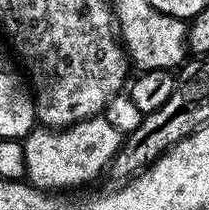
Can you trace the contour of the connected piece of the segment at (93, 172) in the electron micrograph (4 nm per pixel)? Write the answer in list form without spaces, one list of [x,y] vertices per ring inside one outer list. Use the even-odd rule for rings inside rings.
[[[103,115],[78,121],[67,129],[35,126],[22,141],[25,178],[34,188],[43,191],[60,191],[62,187],[80,185],[109,168],[113,157],[122,148],[123,140],[124,134],[108,123]]]

